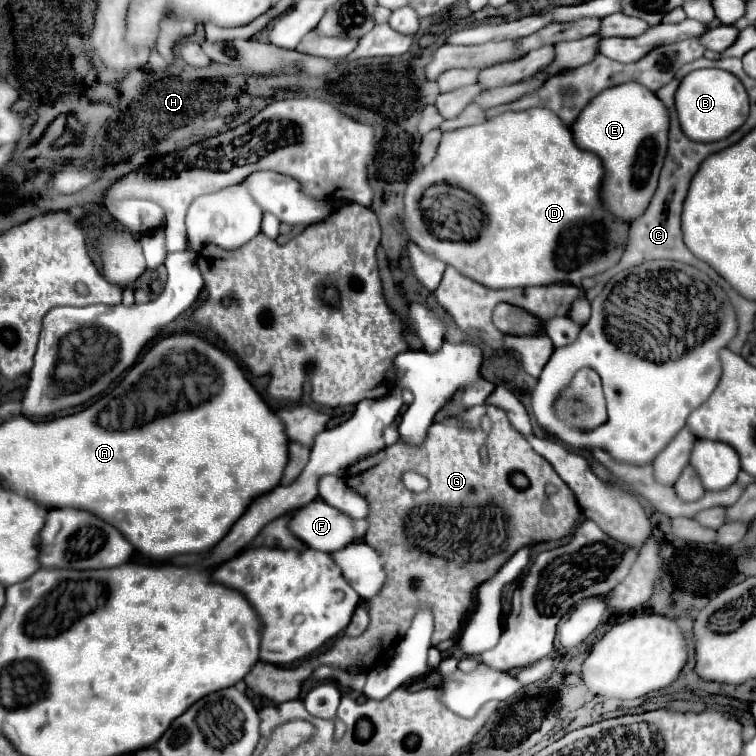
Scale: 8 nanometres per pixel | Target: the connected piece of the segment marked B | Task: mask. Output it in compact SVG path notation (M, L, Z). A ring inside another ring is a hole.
M694 70L678 88L676 110L682 132L696 142L716 142L728 138L748 118L748 94L742 82L726 70Z

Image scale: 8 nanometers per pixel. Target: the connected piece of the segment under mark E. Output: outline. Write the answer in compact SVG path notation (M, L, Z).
M638 82L612 86L598 94L572 126L578 146L598 154L606 166L602 200L616 218L634 222L650 204L668 148L668 126L670 116L662 100Z

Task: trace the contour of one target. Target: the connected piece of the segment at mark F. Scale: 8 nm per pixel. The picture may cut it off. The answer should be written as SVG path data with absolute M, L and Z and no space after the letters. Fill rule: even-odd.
M314 500L296 510L290 530L310 548L322 552L336 552L356 540L354 520L324 500Z

